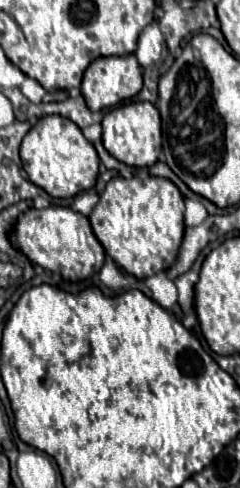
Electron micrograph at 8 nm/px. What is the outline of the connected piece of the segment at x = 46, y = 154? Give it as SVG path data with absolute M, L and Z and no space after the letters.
M43 116L21 142L21 162L29 180L53 198L73 198L95 186L99 156L81 128L63 116Z

